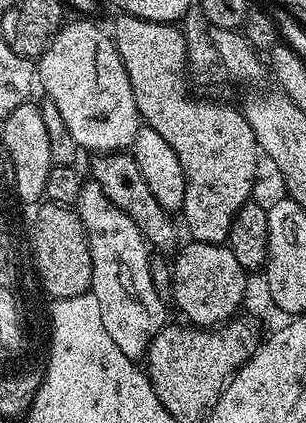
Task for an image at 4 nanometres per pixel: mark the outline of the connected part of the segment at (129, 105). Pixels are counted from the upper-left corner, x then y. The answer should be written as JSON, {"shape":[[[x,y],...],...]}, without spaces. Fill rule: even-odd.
{"shape":[[[74,18],[76,20],[67,21],[60,30],[52,38],[51,43],[48,45],[47,49],[43,51],[40,57],[37,59],[37,81],[40,88],[47,93],[47,99],[55,104],[58,108],[58,112],[62,115],[62,120],[66,123],[66,128],[70,129],[70,136],[74,137],[74,140],[79,144],[83,151],[90,151],[90,154],[97,153],[119,153],[127,151],[134,140],[134,136],[137,135],[142,122],[141,116],[137,112],[137,101],[134,100],[133,86],[130,84],[129,74],[125,70],[125,64],[121,60],[120,53],[117,51],[116,44],[113,42],[111,35],[104,29],[104,31],[96,26],[94,23],[90,22],[91,19],[88,18]]]}

